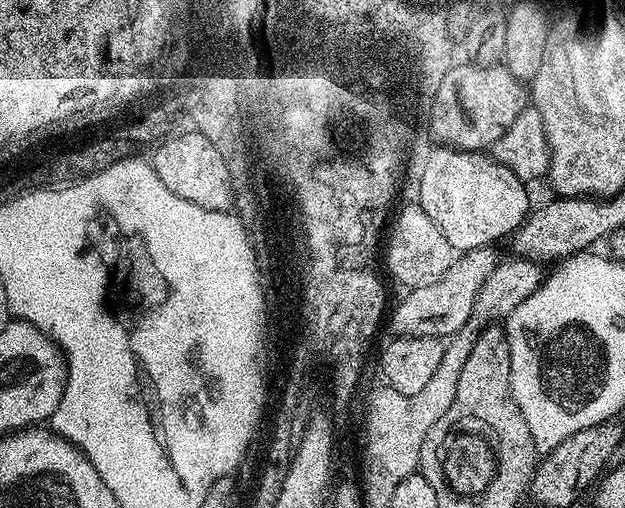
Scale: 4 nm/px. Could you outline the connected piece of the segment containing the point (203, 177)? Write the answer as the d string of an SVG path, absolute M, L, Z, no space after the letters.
M180 134L160 142L154 152L156 152L154 169L158 172L162 184L170 188L170 192L207 210L233 209L234 191L227 162L222 152L214 144L210 144L210 140L206 140L206 136Z

